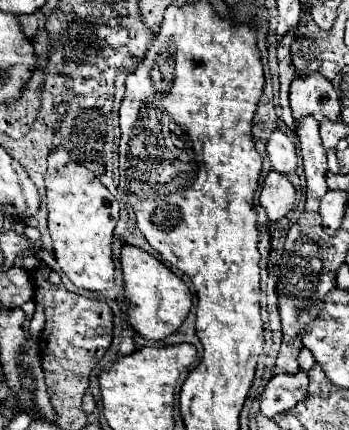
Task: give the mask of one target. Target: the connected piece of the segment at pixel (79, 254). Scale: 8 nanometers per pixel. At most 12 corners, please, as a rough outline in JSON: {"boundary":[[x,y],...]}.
{"boundary":[[65,149],[45,173],[49,233],[75,287],[113,287],[119,203]]}

